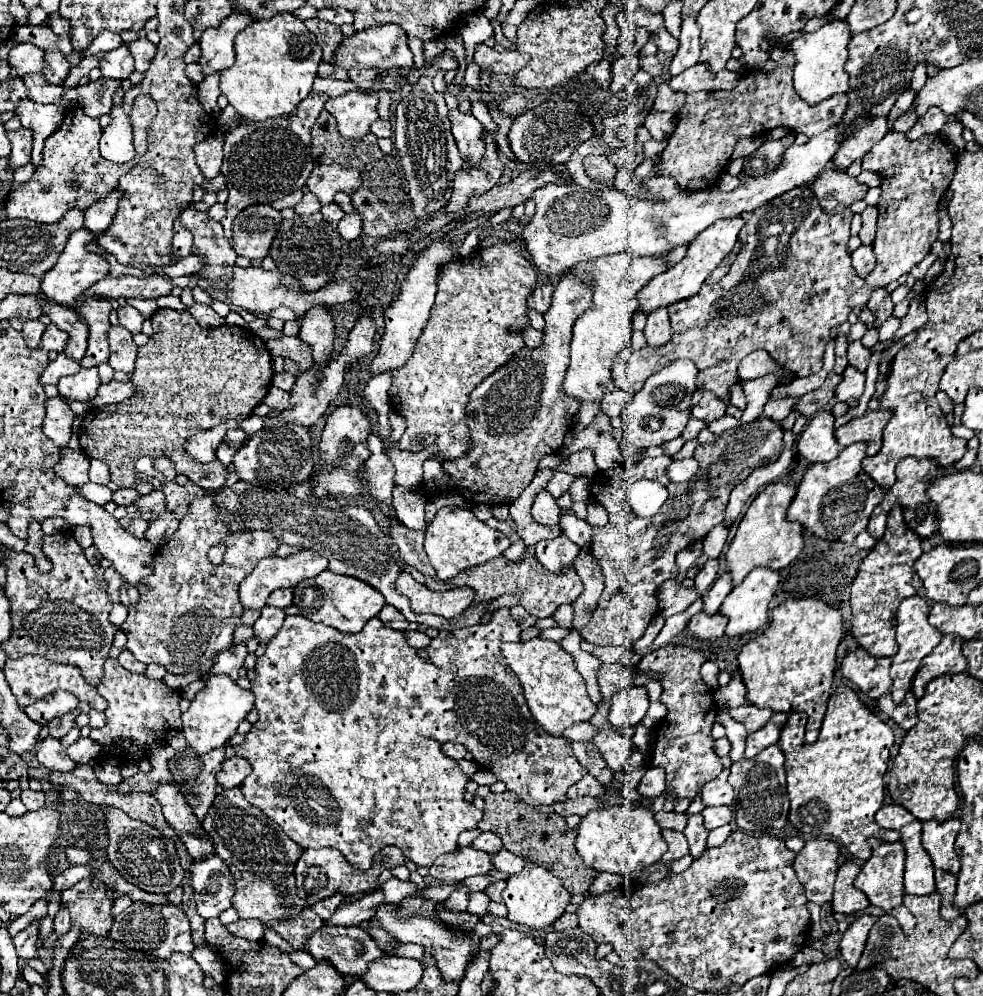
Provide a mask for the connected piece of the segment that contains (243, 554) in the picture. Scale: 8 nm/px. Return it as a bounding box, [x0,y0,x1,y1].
[121,496,281,676]

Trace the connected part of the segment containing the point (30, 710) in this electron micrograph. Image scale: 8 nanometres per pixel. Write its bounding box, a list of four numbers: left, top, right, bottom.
[25,690,79,724]

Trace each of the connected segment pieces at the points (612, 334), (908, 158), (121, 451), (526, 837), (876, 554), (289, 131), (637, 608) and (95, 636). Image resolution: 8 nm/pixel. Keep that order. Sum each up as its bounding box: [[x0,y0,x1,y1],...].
[[565,252,669,402],[851,132,955,308],[79,310,271,490],[479,792,597,894],[851,528,923,656],[221,94,327,240],[580,418,785,650],[1,532,117,686]]

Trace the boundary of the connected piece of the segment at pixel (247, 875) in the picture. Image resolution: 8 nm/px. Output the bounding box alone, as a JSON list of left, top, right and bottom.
[203,788,307,926]

